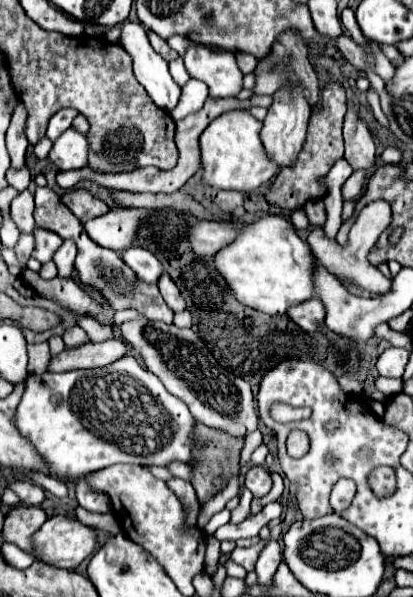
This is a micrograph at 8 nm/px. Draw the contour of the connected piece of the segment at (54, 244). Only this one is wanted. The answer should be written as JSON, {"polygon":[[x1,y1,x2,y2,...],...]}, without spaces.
{"polygon":[[37,228,33,230,33,236,35,236,35,248,33,248,33,258,37,258,39,262,49,262,55,254,55,250,61,246,63,238,57,236,55,232,51,230,43,230,43,228]]}

